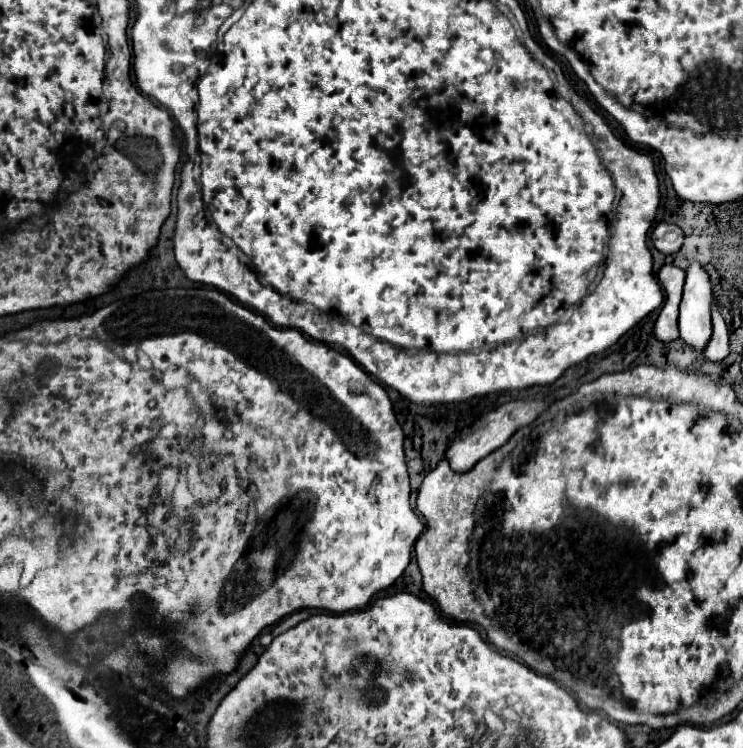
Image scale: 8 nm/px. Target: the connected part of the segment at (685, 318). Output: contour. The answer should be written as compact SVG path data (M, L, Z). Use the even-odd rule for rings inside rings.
M693 262L687 268L681 312L679 312L679 332L681 340L695 352L703 352L711 340L711 284L707 272Z

